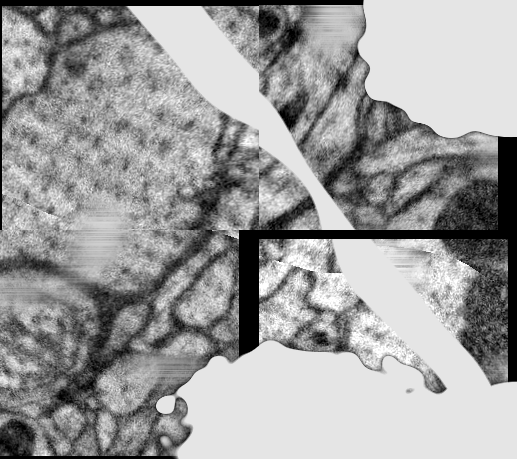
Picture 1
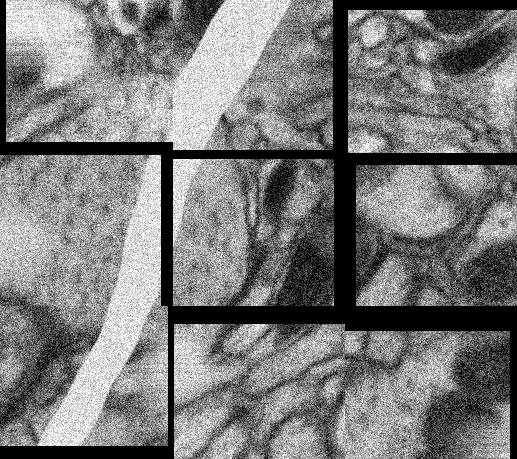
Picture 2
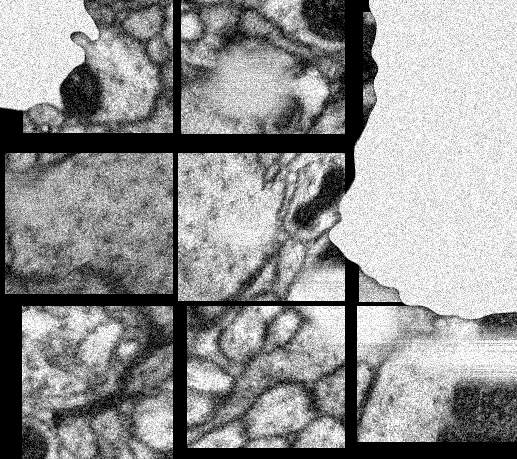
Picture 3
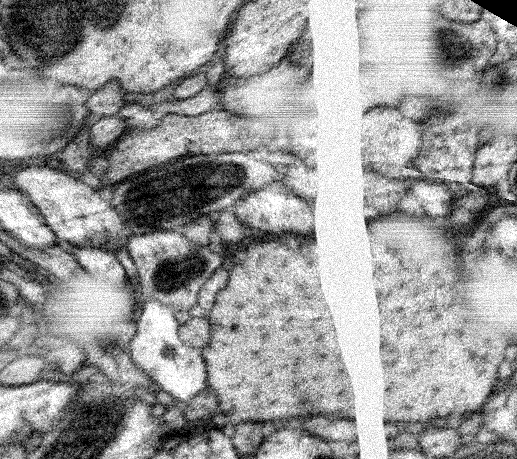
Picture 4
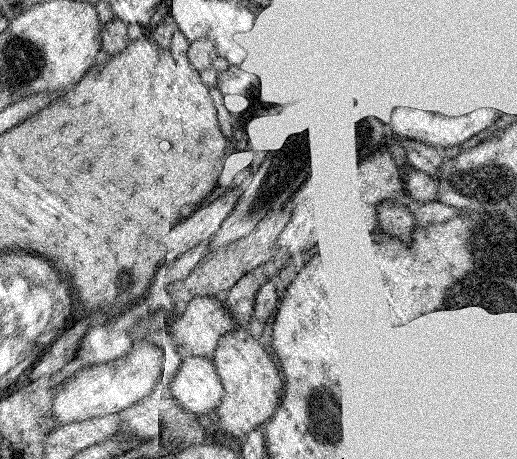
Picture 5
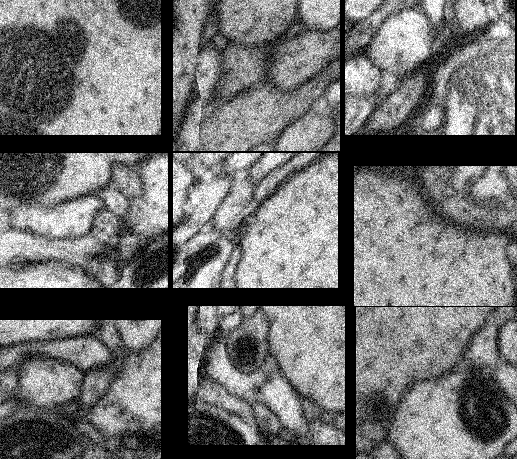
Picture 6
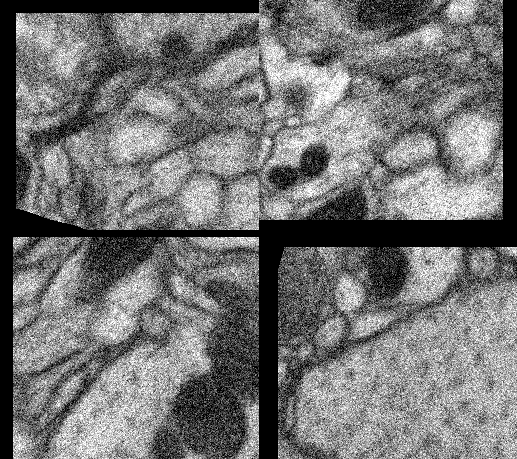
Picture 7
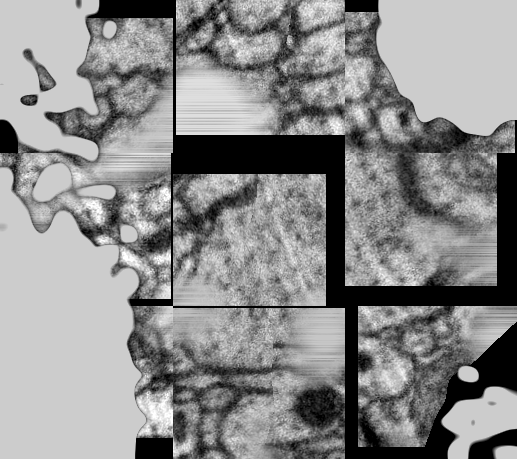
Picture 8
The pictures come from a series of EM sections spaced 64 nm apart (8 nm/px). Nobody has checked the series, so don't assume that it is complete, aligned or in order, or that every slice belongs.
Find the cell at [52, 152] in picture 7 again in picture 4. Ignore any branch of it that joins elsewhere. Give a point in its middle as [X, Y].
[494, 158]

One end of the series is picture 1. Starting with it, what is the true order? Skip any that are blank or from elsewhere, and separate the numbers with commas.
1, 6, 3, 7, 5, 4, 2, 8

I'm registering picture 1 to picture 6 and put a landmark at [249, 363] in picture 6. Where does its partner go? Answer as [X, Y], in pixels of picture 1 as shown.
[261, 15]

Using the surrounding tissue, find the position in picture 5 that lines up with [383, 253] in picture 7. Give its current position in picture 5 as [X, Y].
[13, 50]

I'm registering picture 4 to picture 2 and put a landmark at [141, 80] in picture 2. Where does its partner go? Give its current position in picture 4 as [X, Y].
[239, 395]

